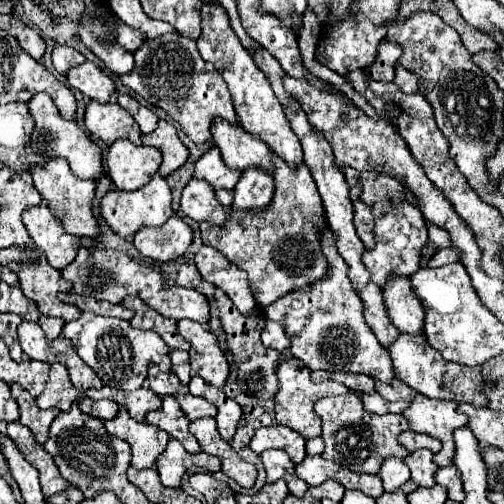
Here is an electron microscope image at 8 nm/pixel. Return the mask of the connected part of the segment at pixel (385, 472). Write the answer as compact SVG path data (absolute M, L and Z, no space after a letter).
M386 457L386 461L382 461L378 475L384 483L384 491L398 489L400 485L404 485L410 479L408 467L400 459L394 459L394 457Z

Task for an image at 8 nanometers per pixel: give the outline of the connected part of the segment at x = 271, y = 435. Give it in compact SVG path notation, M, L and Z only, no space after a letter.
M270 425L270 427L260 427L254 433L250 441L250 449L258 455L266 449L282 449L290 455L292 463L298 465L306 457L306 439L290 427Z

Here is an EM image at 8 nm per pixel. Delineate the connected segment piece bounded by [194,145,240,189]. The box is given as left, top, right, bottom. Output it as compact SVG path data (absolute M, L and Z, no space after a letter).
M214 145L204 153L204 157L200 157L200 161L196 161L194 177L208 181L214 189L234 189L236 181L240 179L240 171L226 167L220 149Z

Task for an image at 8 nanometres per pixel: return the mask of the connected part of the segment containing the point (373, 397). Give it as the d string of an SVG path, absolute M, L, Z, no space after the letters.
M370 393L370 395L362 395L362 403L364 403L364 409L370 411L370 413L402 413L406 407L408 407L408 401L396 401L396 403L390 403L386 401L380 393Z

